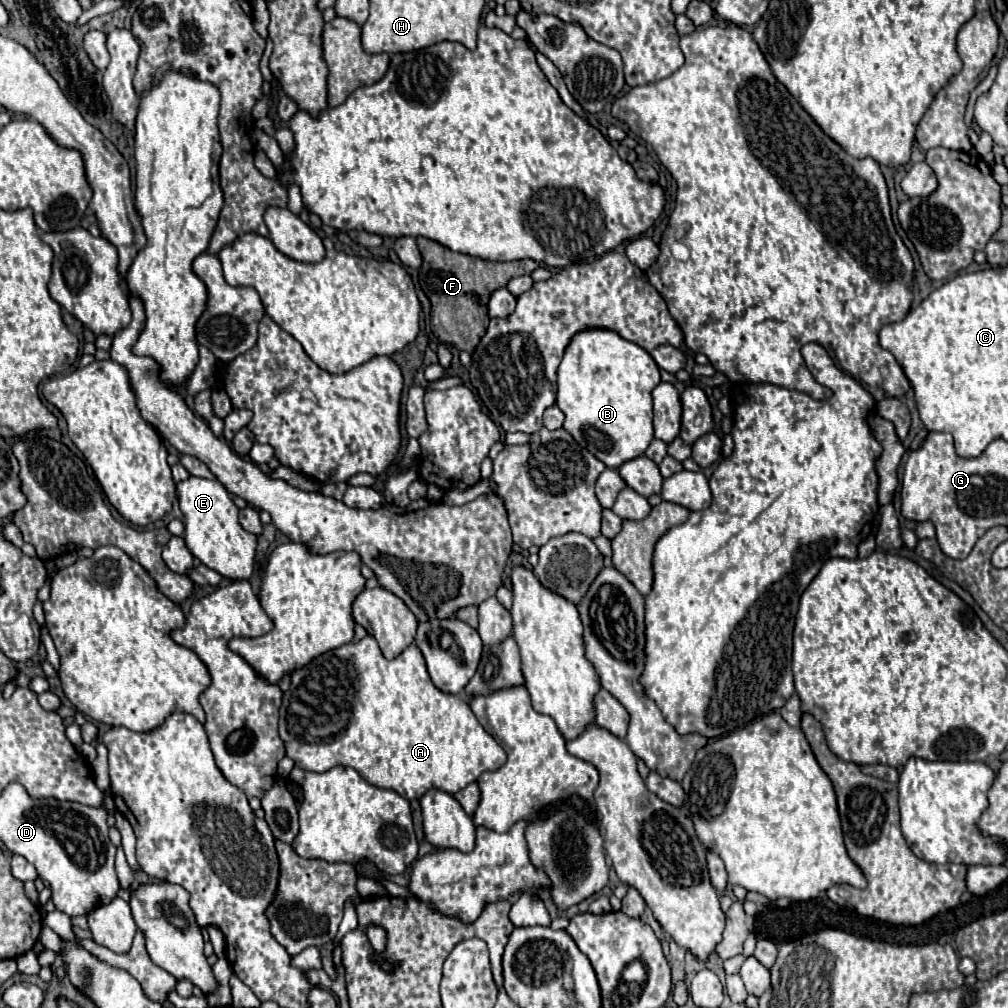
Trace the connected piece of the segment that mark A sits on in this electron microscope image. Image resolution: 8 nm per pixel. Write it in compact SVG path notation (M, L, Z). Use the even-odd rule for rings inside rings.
M366 636L358 642L340 646L336 650L330 650L318 658L314 658L310 664L306 664L304 668L296 670L290 678L290 688L288 692L284 692L282 698L282 708L280 708L280 738L286 746L286 756L292 758L296 762L296 766L300 766L302 770L310 770L310 772L326 772L334 766L350 766L354 768L368 784L372 786L380 786L380 788L390 788L396 790L402 798L406 800L414 800L414 798L422 798L426 790L430 788L438 788L444 790L448 794L456 794L458 790L462 790L464 786L468 786L470 782L476 782L476 778L486 772L486 770L498 770L504 762L506 762L506 752L502 750L502 746L482 728L482 724L476 720L474 712L470 710L468 702L460 696L454 694L446 694L442 690L438 690L426 670L426 662L422 652L418 650L416 644L410 644L398 658L394 660L386 660L378 648L378 642L374 640L374 636Z

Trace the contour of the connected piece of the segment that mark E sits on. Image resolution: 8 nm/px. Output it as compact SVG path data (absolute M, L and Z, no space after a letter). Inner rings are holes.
M194 478L176 482L180 510L184 514L184 540L190 552L208 568L214 568L224 578L250 578L254 568L256 536L250 536L238 524L238 506L218 480Z

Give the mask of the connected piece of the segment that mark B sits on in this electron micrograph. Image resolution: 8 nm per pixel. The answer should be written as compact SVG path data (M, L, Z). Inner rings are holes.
M586 328L572 336L556 380L556 406L566 414L564 430L586 450L590 450L608 468L620 468L626 460L642 456L654 438L652 428L652 390L660 384L660 370L652 356L638 344L622 338L608 328Z

